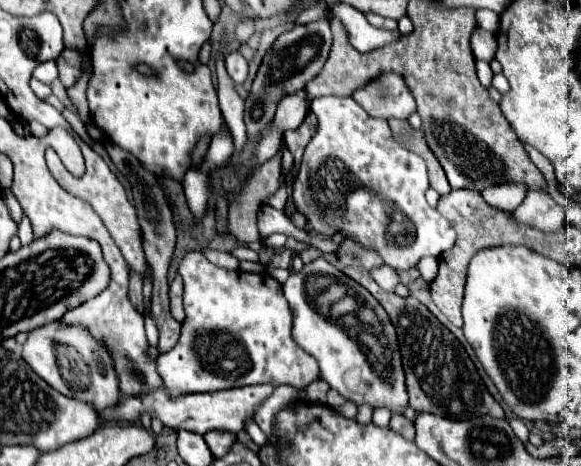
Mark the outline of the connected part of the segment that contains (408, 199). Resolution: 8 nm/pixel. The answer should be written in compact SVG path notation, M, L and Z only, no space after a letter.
M341 96L315 98L311 112L319 120L317 134L307 144L293 180L293 202L307 218L305 230L323 236L341 232L345 238L353 238L361 246L375 250L383 262L395 270L409 270L423 256L439 256L453 246L455 230L425 200L429 180L423 158L395 142L387 120L369 116L353 98Z

